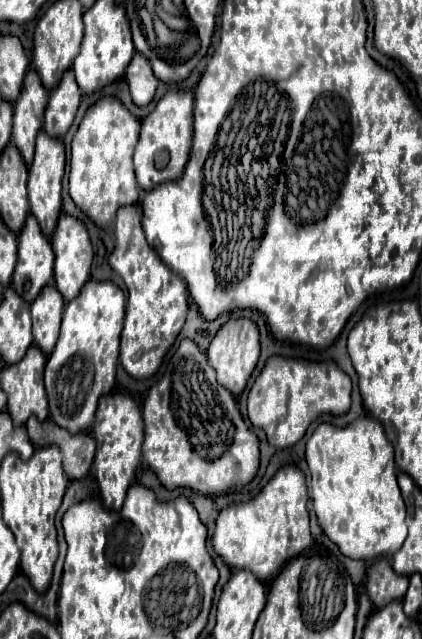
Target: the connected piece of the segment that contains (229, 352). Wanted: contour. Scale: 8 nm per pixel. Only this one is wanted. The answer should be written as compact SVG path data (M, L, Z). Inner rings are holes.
M230 319L216 333L216 337L208 347L208 361L216 369L218 383L226 387L234 397L238 397L246 389L246 383L258 363L258 357L260 357L260 335L250 319Z

